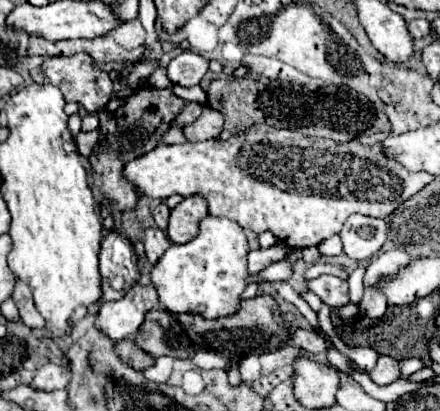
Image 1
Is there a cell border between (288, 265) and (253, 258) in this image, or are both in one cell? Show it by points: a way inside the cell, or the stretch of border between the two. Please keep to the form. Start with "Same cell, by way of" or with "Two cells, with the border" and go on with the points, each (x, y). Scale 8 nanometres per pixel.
Two cells, with the border (251, 274), (256, 275), (256, 273), (260, 273), (260, 271), (263, 271), (271, 264), (285, 259), (289, 251)

